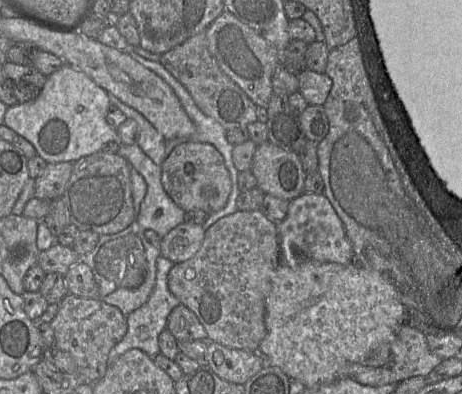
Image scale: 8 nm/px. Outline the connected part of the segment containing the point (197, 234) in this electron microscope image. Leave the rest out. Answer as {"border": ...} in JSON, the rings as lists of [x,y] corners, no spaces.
{"border":[[[182,222],[161,238],[160,255],[173,263],[183,262],[199,250],[204,234],[205,230],[201,225]]]}

